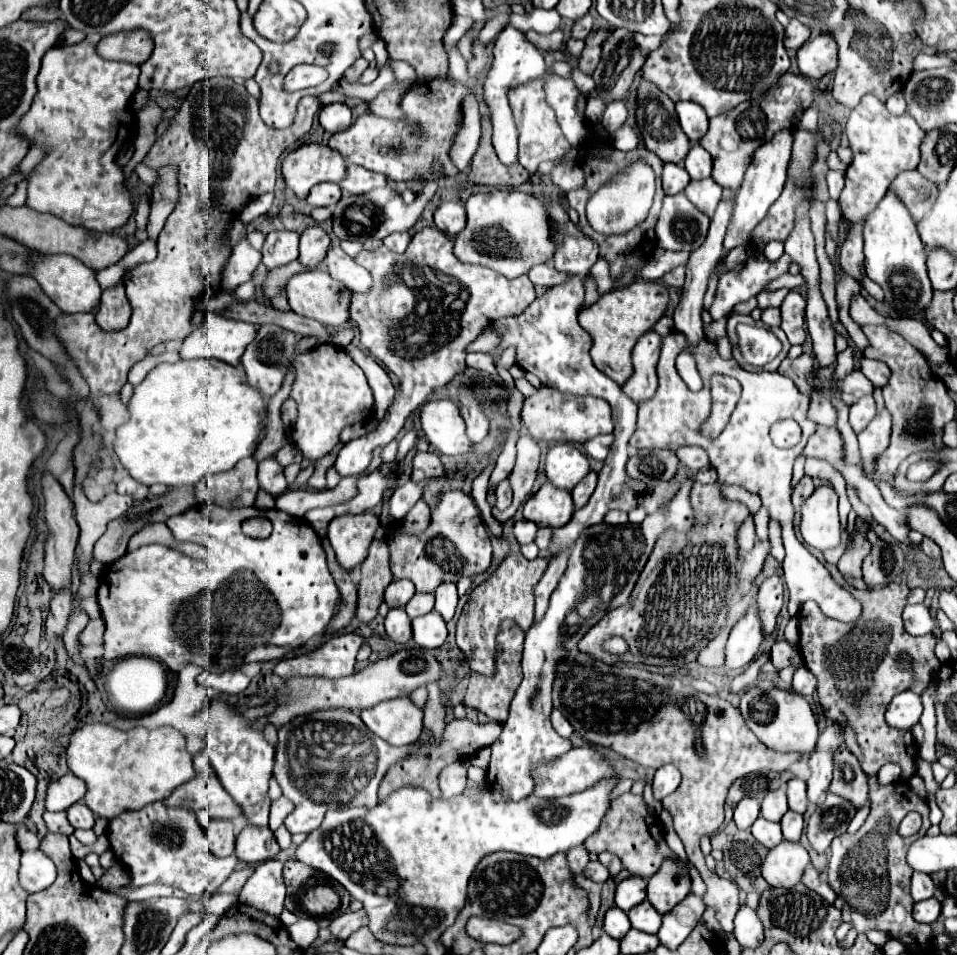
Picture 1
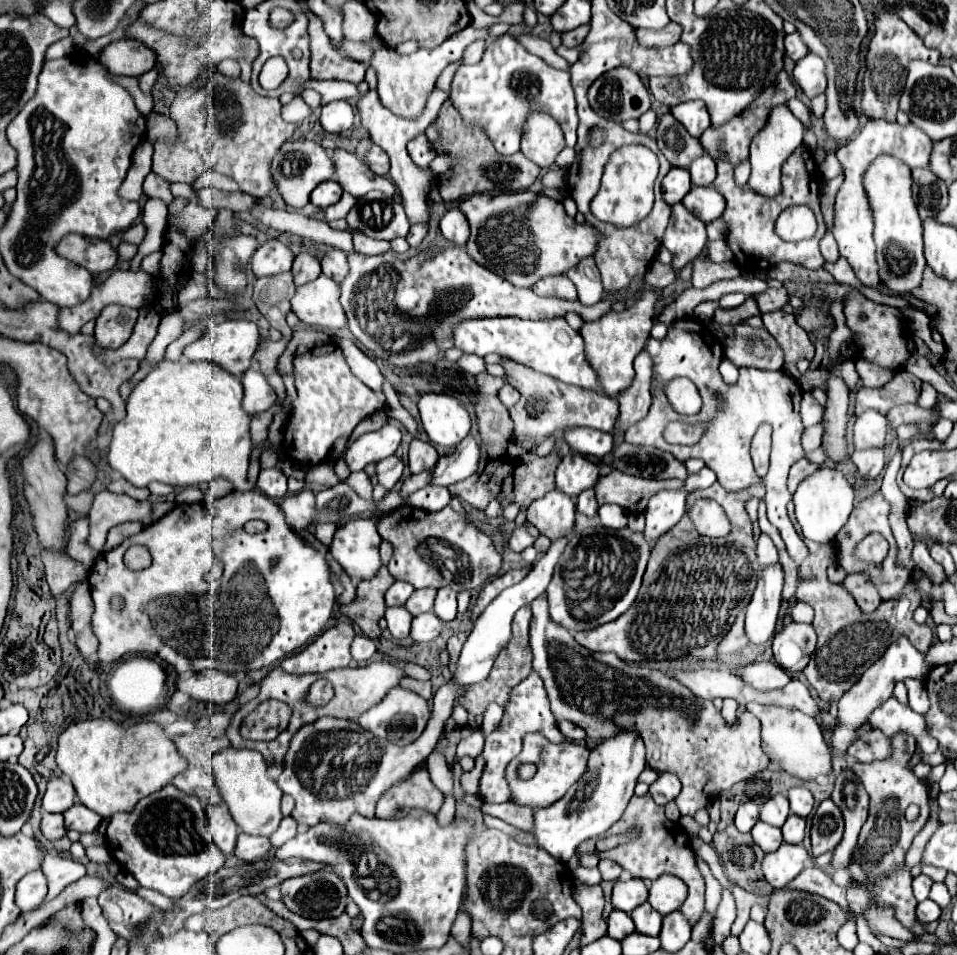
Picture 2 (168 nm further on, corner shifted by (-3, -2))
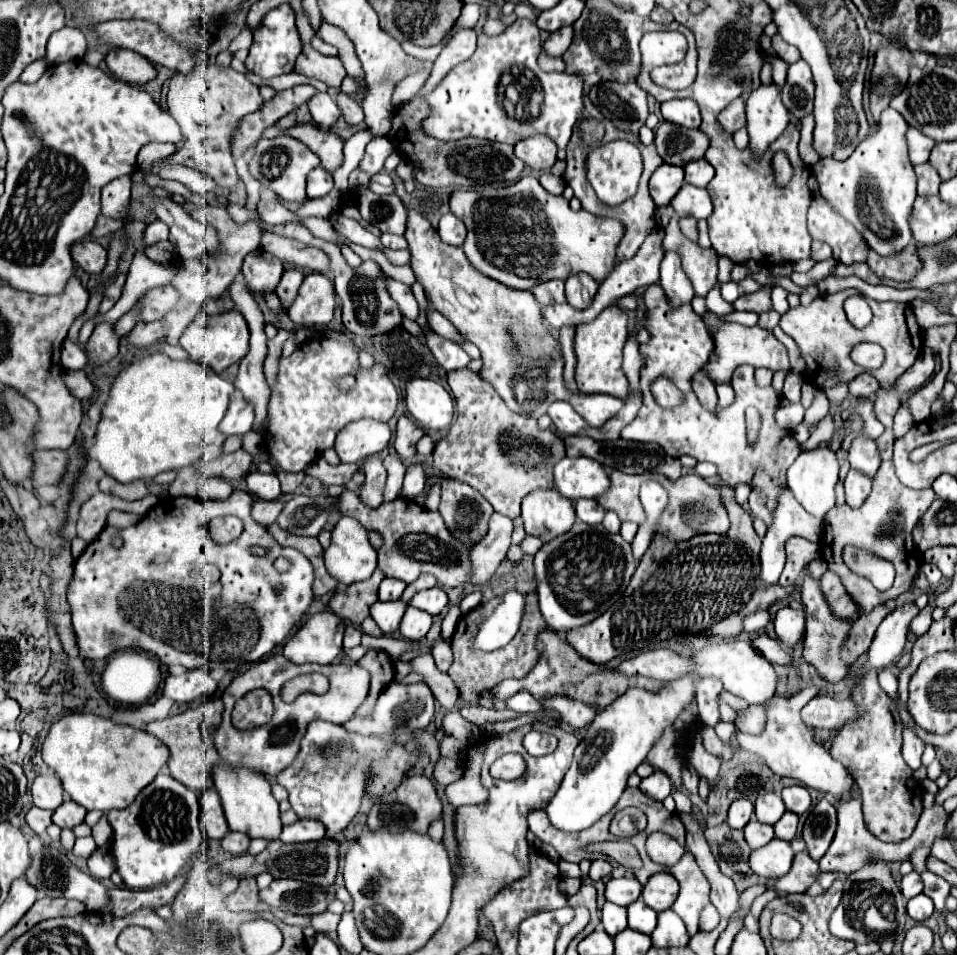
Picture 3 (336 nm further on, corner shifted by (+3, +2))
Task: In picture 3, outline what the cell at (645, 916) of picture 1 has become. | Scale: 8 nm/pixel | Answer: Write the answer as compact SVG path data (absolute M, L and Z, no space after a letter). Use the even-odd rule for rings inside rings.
M642 899L628 905L628 927L640 933L652 933L656 927L656 911L652 911Z

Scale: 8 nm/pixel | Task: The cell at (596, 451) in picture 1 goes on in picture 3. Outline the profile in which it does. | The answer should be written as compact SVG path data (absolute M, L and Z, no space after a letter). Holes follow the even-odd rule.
M556 401L550 409L548 415L558 431L558 435L562 437L570 437L570 435L582 435L582 431L588 427L588 423L572 409L570 403L564 401Z

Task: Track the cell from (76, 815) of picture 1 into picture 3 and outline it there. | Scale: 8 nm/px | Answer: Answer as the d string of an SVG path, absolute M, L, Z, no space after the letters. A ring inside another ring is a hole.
M66 799L66 801L54 811L52 821L54 821L58 827L62 827L62 829L72 829L72 827L76 827L76 825L80 825L80 823L84 821L86 813L88 813L88 811L86 811L84 807L80 807L80 805L74 803L72 799Z

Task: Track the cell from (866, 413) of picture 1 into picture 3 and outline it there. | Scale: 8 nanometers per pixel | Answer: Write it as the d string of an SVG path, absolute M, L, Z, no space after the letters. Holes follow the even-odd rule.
M858 435L848 449L848 461L850 461L850 467L874 477L874 473L880 467L880 453L878 453L876 441L870 439L868 435Z

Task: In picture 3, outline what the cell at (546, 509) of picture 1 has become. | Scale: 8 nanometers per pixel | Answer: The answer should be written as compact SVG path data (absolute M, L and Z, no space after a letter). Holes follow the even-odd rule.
M556 489L532 491L522 499L522 521L528 535L548 543L556 539L556 535L570 531L576 521L574 503Z

